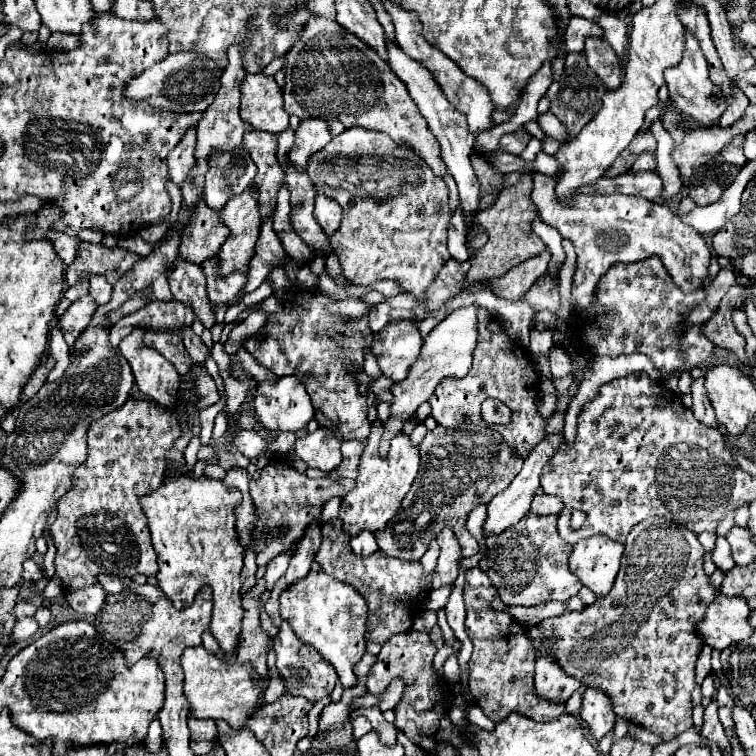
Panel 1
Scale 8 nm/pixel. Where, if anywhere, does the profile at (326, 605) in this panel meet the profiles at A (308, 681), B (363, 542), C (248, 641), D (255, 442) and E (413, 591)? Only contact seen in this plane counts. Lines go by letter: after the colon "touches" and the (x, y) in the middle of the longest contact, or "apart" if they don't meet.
A: touches (312, 647)
B: apart
C: apart
D: apart
E: touches (363, 599)

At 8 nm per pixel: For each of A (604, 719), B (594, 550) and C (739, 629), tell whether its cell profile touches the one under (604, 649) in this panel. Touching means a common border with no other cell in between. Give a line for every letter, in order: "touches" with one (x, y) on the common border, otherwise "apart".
A: touches (607, 697)
B: touches (615, 576)
C: touches (701, 618)

